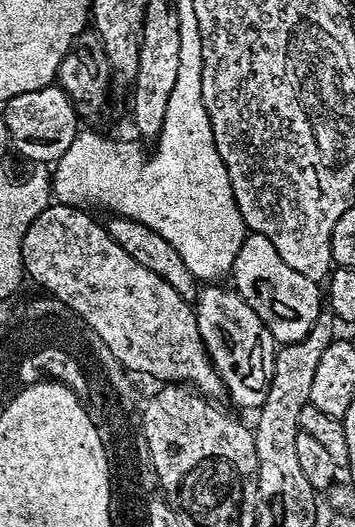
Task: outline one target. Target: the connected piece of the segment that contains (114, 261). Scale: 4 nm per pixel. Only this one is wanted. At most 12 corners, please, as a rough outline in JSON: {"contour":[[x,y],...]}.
{"contour":[[48,204],[23,270],[128,373],[219,398],[194,307],[90,211]]}

